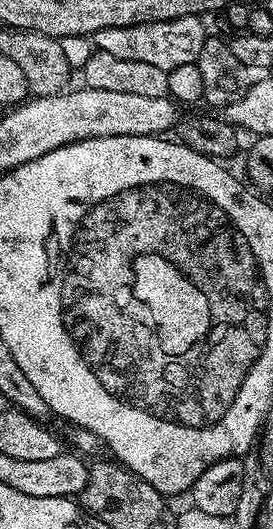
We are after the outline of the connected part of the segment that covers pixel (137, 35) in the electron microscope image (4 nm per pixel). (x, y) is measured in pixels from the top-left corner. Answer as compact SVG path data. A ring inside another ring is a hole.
M188 16L181 20L141 24L133 28L105 28L95 33L93 46L94 49L109 52L121 60L138 60L168 71L181 68L181 64L198 62L201 44L209 36L209 30L203 27L203 22L202 17Z

